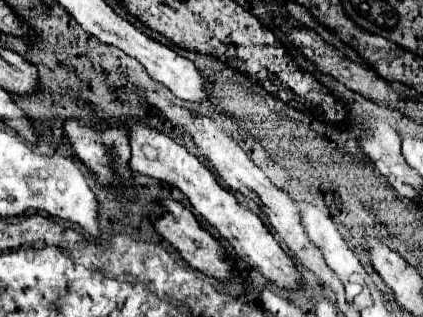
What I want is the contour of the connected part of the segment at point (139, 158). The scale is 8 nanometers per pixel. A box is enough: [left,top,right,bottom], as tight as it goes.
[128,123,304,291]

